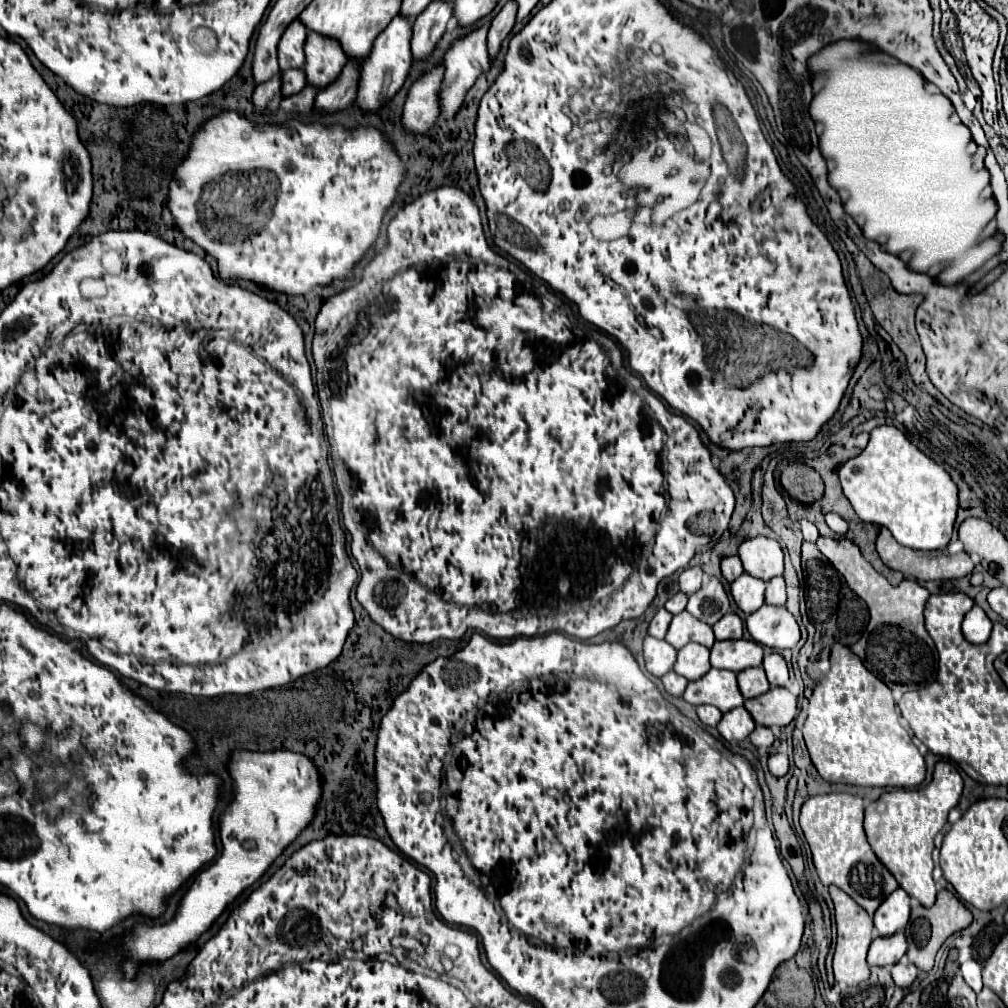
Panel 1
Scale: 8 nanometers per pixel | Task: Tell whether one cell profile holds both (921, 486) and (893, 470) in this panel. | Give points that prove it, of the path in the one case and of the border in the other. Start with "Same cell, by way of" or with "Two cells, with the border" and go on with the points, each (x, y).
Same cell, by way of (912, 480)

